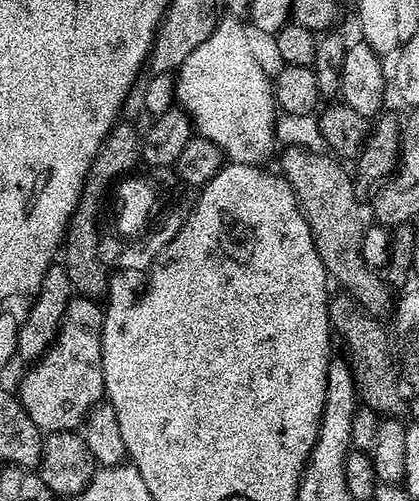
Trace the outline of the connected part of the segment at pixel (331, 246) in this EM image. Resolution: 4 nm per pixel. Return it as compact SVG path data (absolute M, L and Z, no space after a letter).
M291 146L283 154L281 173L295 189L295 196L311 229L317 256L321 256L321 264L325 264L328 275L334 281L336 278L343 285L340 287L356 298L369 313L383 316L386 310L388 313L392 309L393 290L388 286L386 277L376 267L365 264L365 256L361 256L365 229L363 210L359 207L361 198L354 192L354 181L348 167L346 170L343 167L346 165L330 153L322 153L314 154L311 150Z

